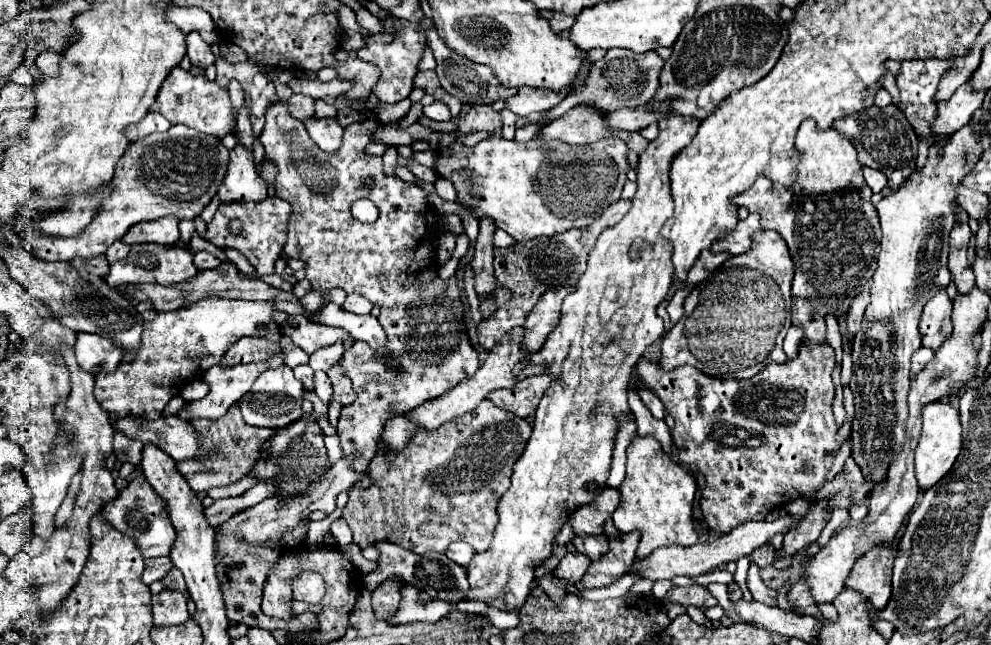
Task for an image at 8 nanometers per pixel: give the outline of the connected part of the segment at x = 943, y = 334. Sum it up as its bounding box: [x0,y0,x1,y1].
[919,288,951,350]

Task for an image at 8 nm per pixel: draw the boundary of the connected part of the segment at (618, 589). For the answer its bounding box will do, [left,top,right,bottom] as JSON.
[567,573,642,602]

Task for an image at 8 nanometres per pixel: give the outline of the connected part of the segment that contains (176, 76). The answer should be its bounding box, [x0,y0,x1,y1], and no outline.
[151,66,235,138]

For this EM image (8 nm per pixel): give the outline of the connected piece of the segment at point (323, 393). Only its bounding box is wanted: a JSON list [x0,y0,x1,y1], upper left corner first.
[315,374,333,402]

